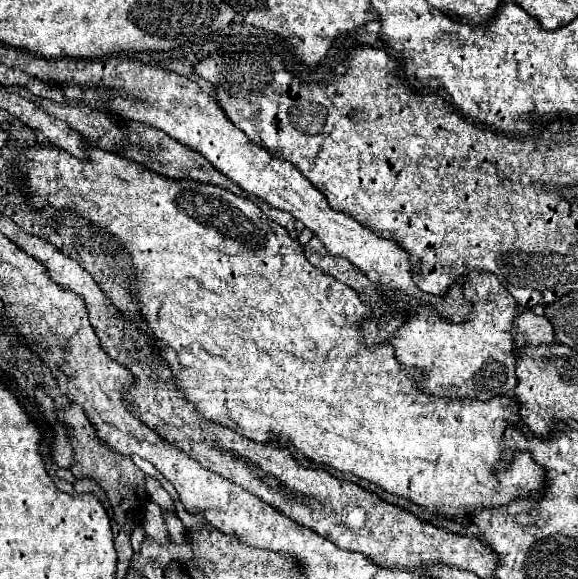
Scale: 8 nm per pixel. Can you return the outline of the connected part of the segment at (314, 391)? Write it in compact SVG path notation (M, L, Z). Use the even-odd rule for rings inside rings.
M35 144L29 148L29 158L19 158L17 164L21 172L25 172L25 186L27 192L31 194L31 206L43 208L51 206L57 210L71 210L81 214L85 220L91 220L93 226L105 228L111 236L117 238L117 244L129 254L129 262L135 268L135 282L131 284L131 292L135 294L135 300L139 304L139 310L151 328L155 336L155 344L159 350L161 360L165 366L171 370L171 376L175 380L175 386L185 394L189 402L197 406L197 410L213 420L219 422L227 428L237 430L245 438L257 440L257 442L267 442L271 434L279 436L285 434L291 440L291 452L293 446L295 450L301 450L309 460L329 466L337 472L351 472L357 478L363 478L367 482L377 484L379 488L407 498L419 506L425 506L429 512L439 514L439 516L457 516L465 518L469 510L473 512L477 506L491 508L491 506L501 506L509 504L511 500L523 498L523 496L537 496L545 484L545 470L537 466L537 462L529 456L529 452L515 452L511 462L503 462L501 454L505 452L503 448L503 432L507 422L509 424L521 424L521 418L517 414L517 402L511 402L507 398L491 398L489 402L481 400L459 400L459 398L439 398L439 396L429 396L417 390L417 380L421 379L421 371L415 369L407 370L405 366L399 366L393 348L383 344L383 346L365 346L363 336L361 336L361 322L363 318L369 316L369 310L365 304L359 300L357 292L343 282L335 280L333 276L323 274L317 270L303 252L303 246L297 240L291 240L289 232L279 226L277 222L269 220L259 206L255 206L251 200L243 196L235 196L229 190L223 190L213 184L201 184L193 180L175 180L167 178L161 174L149 174L143 164L137 164L135 160L123 158L119 154L107 152L107 150L87 150L87 158L75 158L67 154L65 150L57 150L57 146L41 146Z

